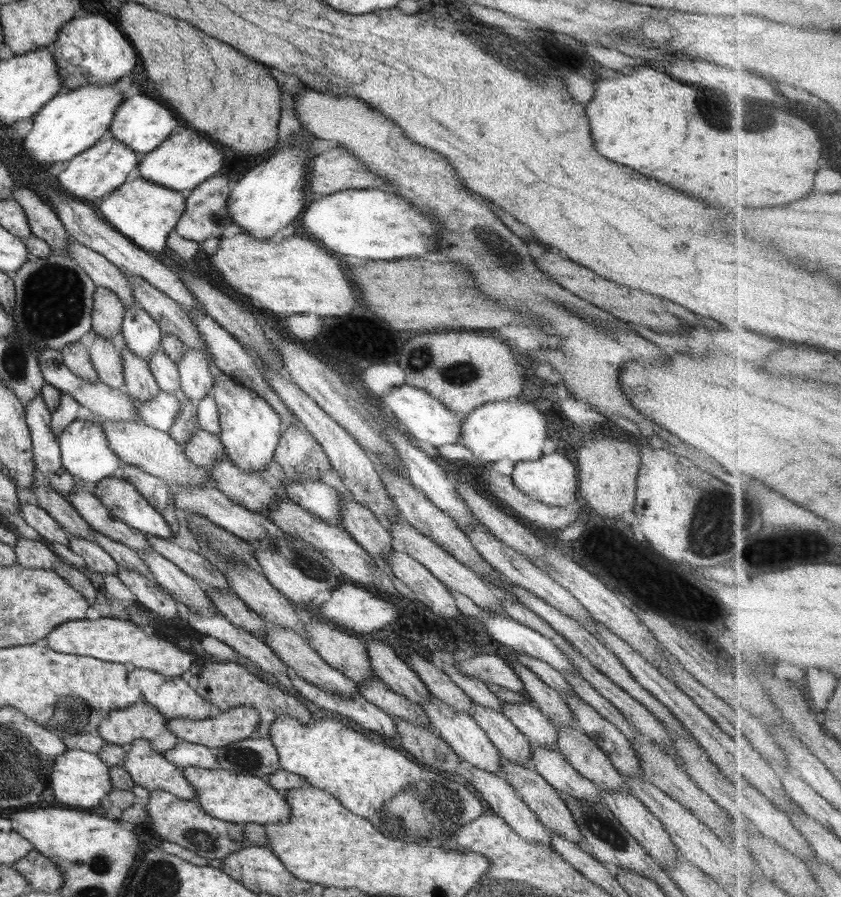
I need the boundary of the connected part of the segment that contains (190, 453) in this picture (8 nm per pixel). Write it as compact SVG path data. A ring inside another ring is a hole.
M202 429L194 432L194 435L186 441L186 444L182 443L180 445L190 462L206 469L213 467L214 463L218 463L218 459L224 457L225 454L218 435Z

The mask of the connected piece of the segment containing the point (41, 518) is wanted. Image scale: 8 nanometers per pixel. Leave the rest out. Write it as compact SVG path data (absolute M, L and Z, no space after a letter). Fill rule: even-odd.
M20 503L20 511L22 518L38 531L44 542L60 542L67 546L70 544L70 535L41 506Z

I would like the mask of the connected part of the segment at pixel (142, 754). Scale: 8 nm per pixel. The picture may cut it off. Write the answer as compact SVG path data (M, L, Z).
M146 740L133 741L126 749L122 767L137 785L152 790L165 790L184 800L195 800L194 785L184 777L181 767L166 760L163 753L152 749Z

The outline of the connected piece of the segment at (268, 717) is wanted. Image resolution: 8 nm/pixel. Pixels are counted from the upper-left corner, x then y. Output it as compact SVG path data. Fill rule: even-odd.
M213 661L208 666L203 665L201 668L202 671L198 675L201 682L196 690L215 707L215 712L236 709L238 706L248 706L258 710L260 722L258 722L257 732L251 738L269 739L270 726L272 726L274 719L282 714L290 715L303 723L313 721L310 710L300 702L299 698L290 696L289 693L282 692L282 690L263 682L259 673L249 665Z

